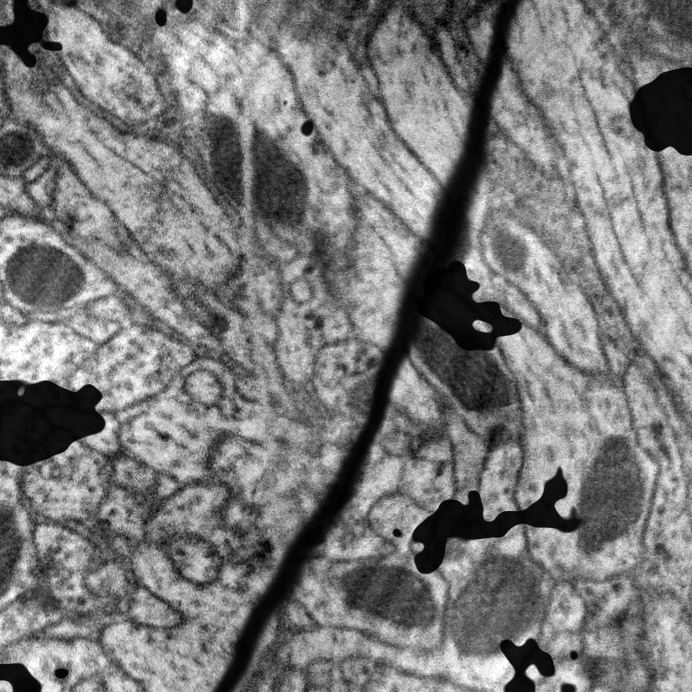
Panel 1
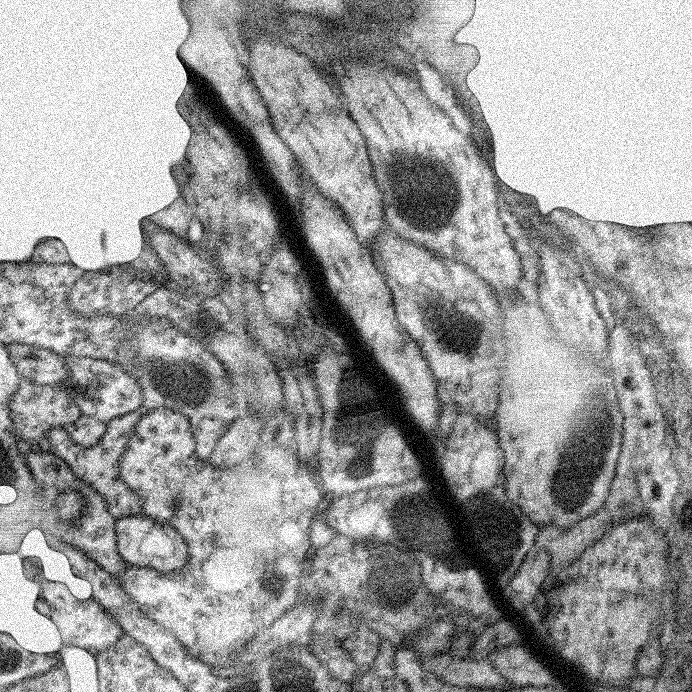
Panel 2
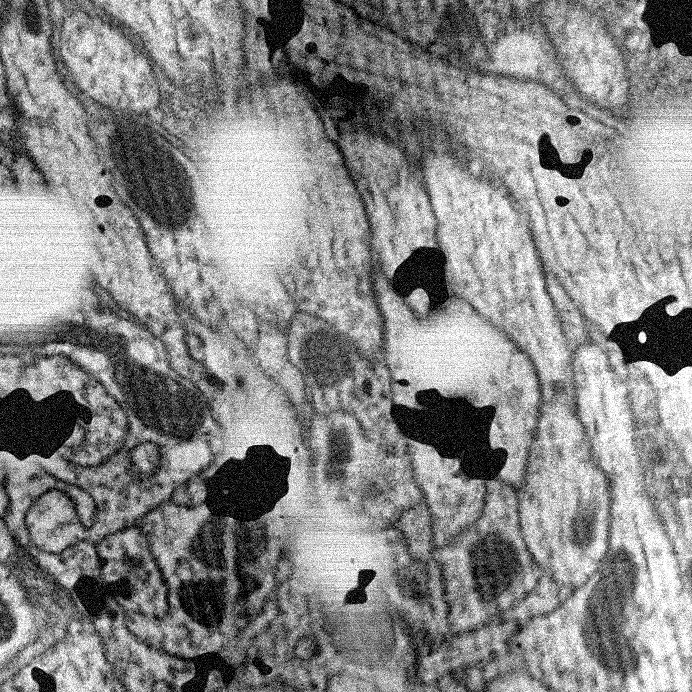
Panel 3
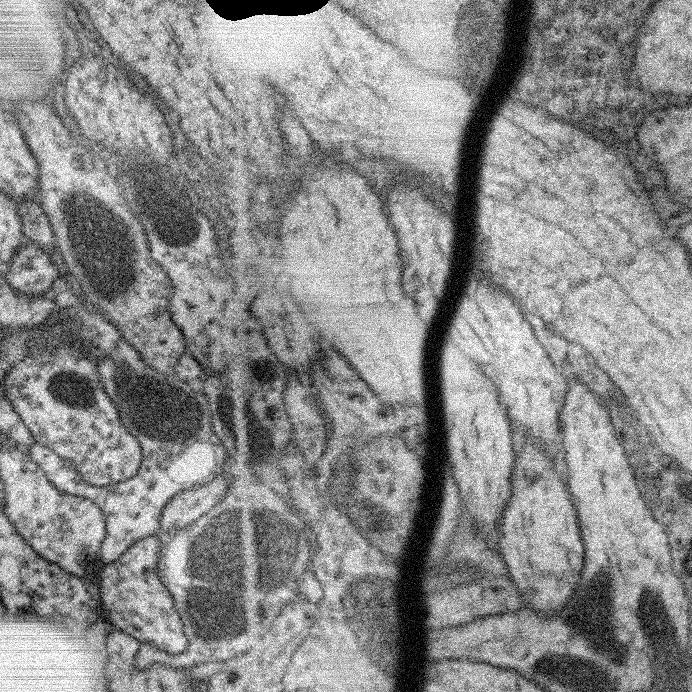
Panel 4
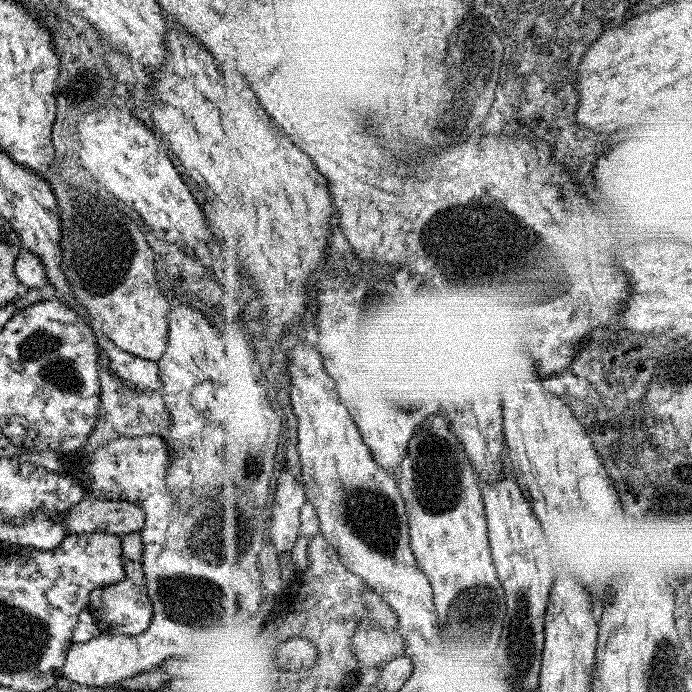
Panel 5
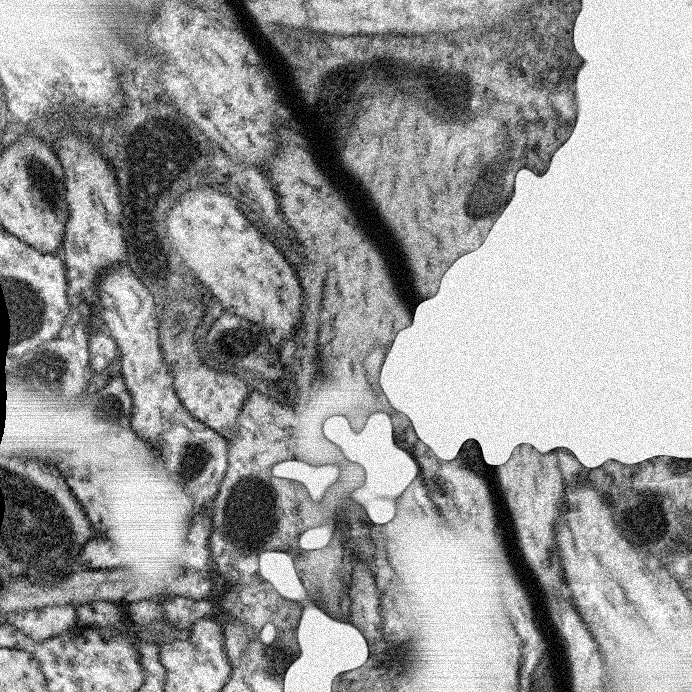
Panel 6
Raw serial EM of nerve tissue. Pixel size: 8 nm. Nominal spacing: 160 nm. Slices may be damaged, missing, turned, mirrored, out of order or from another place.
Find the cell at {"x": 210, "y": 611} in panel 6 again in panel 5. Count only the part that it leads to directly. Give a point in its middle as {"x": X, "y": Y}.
{"x": 24, "y": 601}

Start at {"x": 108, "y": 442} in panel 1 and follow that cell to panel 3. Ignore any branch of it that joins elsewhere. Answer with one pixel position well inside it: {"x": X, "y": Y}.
{"x": 4, "y": 370}

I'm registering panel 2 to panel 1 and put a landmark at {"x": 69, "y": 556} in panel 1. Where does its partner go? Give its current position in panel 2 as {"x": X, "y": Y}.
{"x": 53, "y": 493}

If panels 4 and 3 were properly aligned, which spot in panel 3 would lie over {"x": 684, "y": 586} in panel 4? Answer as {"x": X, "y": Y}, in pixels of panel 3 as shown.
{"x": 690, "y": 590}

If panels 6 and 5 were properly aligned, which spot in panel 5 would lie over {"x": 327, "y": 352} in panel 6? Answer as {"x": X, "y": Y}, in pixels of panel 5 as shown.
{"x": 248, "y": 296}

